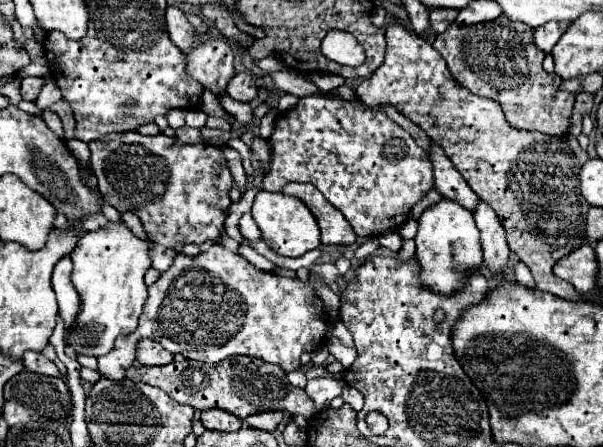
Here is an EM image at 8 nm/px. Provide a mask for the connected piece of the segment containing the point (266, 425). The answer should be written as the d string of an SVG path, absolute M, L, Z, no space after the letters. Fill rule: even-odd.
M267 411L267 413L259 413L259 415L251 415L247 419L249 427L257 427L257 429L265 429L265 431L275 431L279 427L279 423L283 421L283 413L281 411Z

